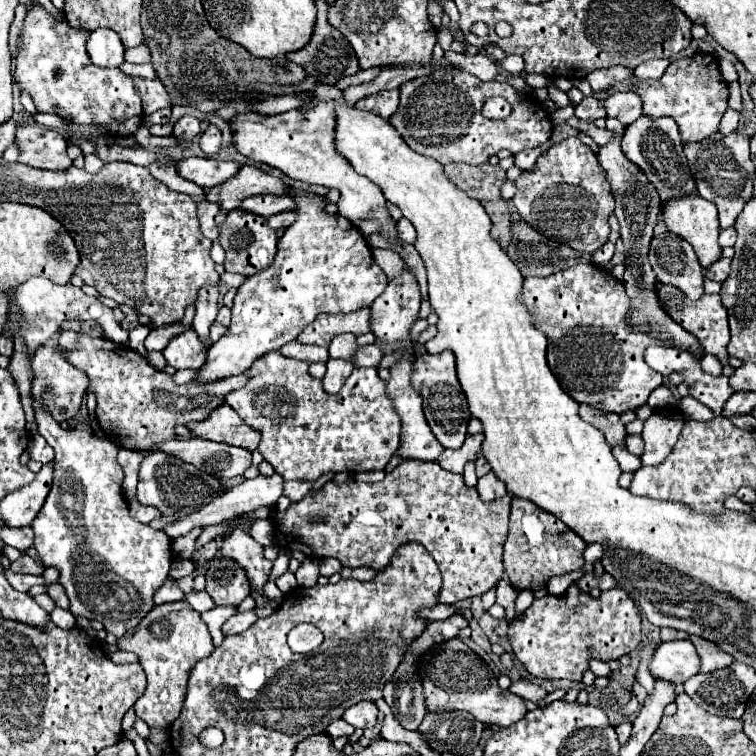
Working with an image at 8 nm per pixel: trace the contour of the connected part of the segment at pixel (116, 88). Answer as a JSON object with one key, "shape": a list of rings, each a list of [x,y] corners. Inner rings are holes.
{"shape":[[[36,5],[24,19],[22,51],[16,59],[16,83],[32,97],[38,113],[56,113],[78,125],[98,125],[104,127],[110,137],[132,137],[144,117],[142,101],[134,89],[132,77],[124,75],[120,69],[102,69],[92,65],[86,53],[88,35],[90,33],[86,31],[70,27],[66,21],[56,21],[44,7]]]}

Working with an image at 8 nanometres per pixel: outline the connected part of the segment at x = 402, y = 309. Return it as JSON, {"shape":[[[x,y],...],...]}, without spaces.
{"shape":[[[406,267],[400,277],[388,283],[386,291],[372,303],[372,333],[378,337],[378,341],[384,347],[392,347],[394,351],[402,351],[410,347],[410,325],[418,319],[420,309],[420,289],[412,275],[412,271]]]}

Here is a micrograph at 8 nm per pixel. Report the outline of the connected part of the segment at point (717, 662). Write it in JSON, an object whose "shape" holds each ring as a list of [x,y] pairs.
{"shape":[[[692,635],[690,641],[698,649],[698,655],[702,657],[702,669],[700,669],[702,673],[710,673],[710,671],[716,671],[716,669],[722,669],[722,667],[728,667],[734,663],[734,657],[730,657],[730,653],[722,651],[716,643],[706,641],[704,637],[696,637],[696,635]]]}

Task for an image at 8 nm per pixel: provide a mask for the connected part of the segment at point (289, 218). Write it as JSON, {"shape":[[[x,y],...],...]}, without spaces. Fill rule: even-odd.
{"shape":[[[286,211],[286,213],[278,213],[274,217],[268,219],[268,225],[276,231],[276,229],[286,229],[288,225],[292,225],[296,219],[296,213],[294,211]]]}

